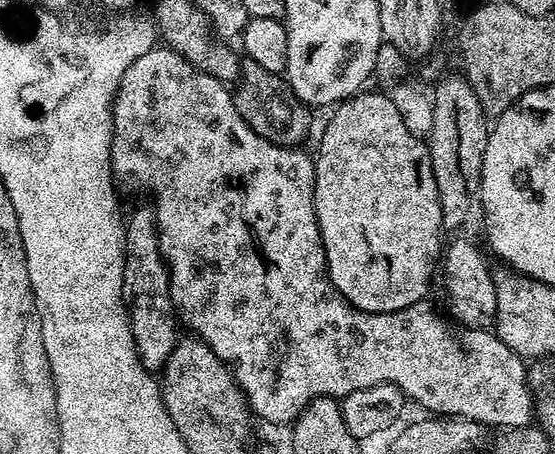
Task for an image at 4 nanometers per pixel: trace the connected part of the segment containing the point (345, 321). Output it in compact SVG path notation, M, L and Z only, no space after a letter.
M155 47L135 59L123 75L113 96L113 138L111 139L111 168L114 182L122 190L130 189L137 193L142 189L150 193L153 212L157 215L157 238L165 265L169 269L171 299L177 314L177 320L185 325L192 336L197 337L211 351L233 370L233 377L245 393L249 408L265 421L286 421L292 423L297 416L320 397L340 399L359 391L359 387L375 387L379 383L391 383L405 392L406 398L417 405L422 405L433 415L447 417L466 417L486 427L502 425L502 430L523 429L532 426L535 421L533 391L529 388L529 369L526 358L520 357L507 343L500 341L496 332L488 328L469 329L462 335L461 341L449 330L449 325L429 306L418 303L390 313L368 313L356 309L348 299L334 287L329 278L329 268L325 266L325 252L321 242L319 223L315 215L315 161L297 147L276 145L251 131L239 115L233 102L233 94L217 77L207 75L202 69L196 69L191 62L183 59L174 49Z

